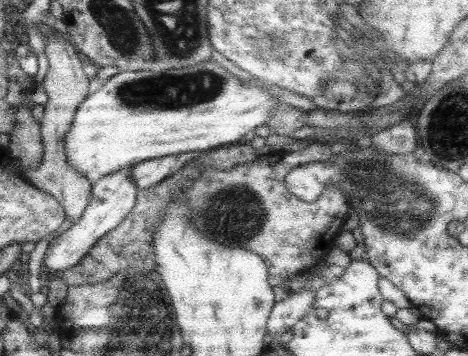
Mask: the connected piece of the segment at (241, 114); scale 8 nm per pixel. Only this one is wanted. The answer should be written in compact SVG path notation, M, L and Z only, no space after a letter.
M206 61L189 67L159 71L118 72L109 77L97 91L89 93L77 107L71 128L63 135L67 163L90 183L118 169L139 162L185 152L204 153L207 150L243 142L247 132L265 125L269 110L279 101L263 85L245 83L233 77L214 62Z

